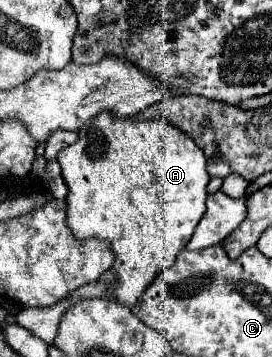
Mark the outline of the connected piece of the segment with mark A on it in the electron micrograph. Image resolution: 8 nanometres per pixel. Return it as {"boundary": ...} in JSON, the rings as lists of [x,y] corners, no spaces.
{"boundary":[[[99,114],[97,118],[93,118],[93,122],[79,130],[79,140],[71,146],[67,146],[65,150],[61,150],[57,154],[57,160],[61,164],[61,172],[65,178],[65,184],[69,186],[69,194],[67,194],[67,216],[69,216],[69,226],[73,230],[73,234],[77,238],[101,238],[107,240],[111,244],[111,250],[115,254],[115,262],[113,262],[113,270],[115,270],[115,288],[113,288],[113,298],[121,304],[121,306],[133,306],[141,300],[141,294],[145,292],[145,288],[155,280],[157,274],[161,274],[167,266],[171,266],[177,258],[177,254],[187,246],[189,238],[195,232],[195,226],[199,224],[201,216],[205,214],[205,198],[207,198],[207,182],[209,182],[209,174],[205,174],[205,156],[201,154],[201,148],[195,146],[195,142],[181,134],[181,130],[177,130],[175,126],[169,126],[167,122],[159,122],[159,120],[129,120],[129,118],[113,118],[113,114]]]}

